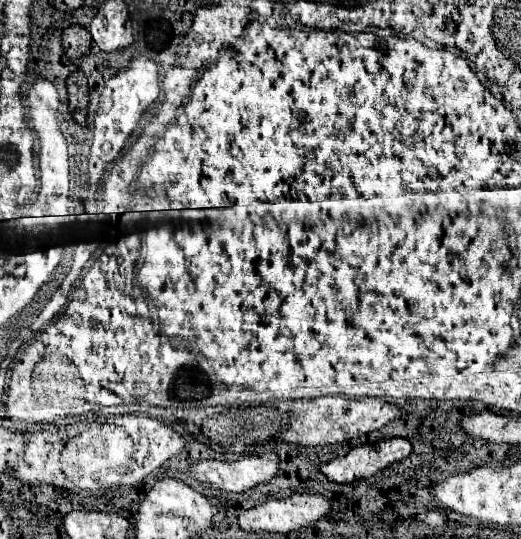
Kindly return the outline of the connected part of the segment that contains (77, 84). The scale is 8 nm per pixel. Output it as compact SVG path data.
M76 69L74 73L70 73L70 77L66 81L66 87L68 87L68 107L70 107L70 113L74 115L74 119L80 125L86 125L88 83L86 83L84 73L80 69Z

